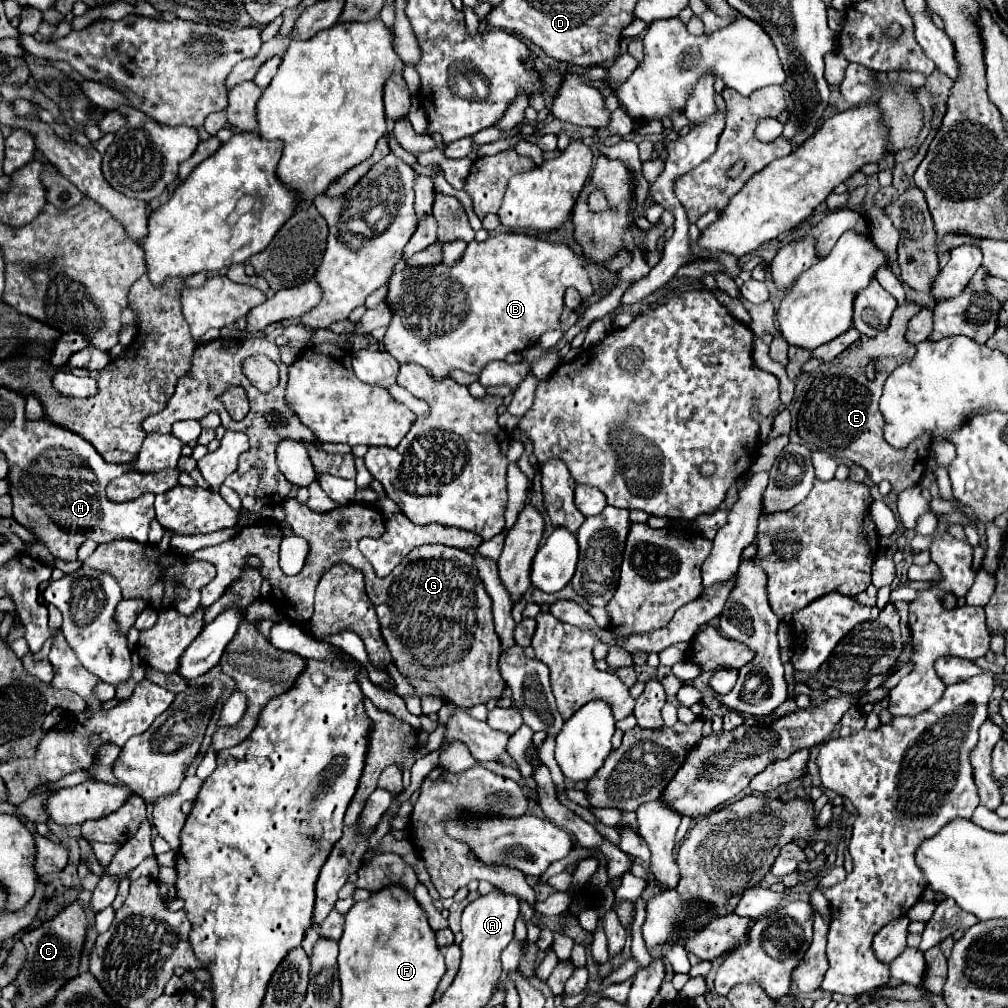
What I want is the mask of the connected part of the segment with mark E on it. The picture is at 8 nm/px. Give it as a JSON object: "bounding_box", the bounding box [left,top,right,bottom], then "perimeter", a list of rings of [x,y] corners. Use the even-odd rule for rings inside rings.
{"bounding_box":[798,303,928,501],"perimeter":[[[904,303],[898,305],[898,309],[894,311],[888,329],[880,331],[874,339],[868,339],[864,343],[858,343],[856,347],[852,347],[844,357],[838,359],[838,363],[830,363],[824,365],[822,369],[818,369],[814,373],[814,381],[810,391],[806,393],[806,399],[800,407],[800,415],[798,415],[798,435],[816,445],[820,451],[830,453],[832,457],[842,457],[842,459],[850,459],[856,465],[864,467],[870,475],[870,479],[874,483],[880,481],[890,481],[892,485],[892,493],[890,499],[896,501],[896,495],[902,489],[914,487],[920,483],[924,471],[926,471],[926,463],[928,463],[928,437],[920,437],[914,439],[908,447],[904,447],[904,451],[896,451],[894,447],[890,447],[890,443],[886,443],[884,439],[884,417],[880,415],[878,409],[878,401],[882,395],[882,387],[884,381],[888,379],[888,375],[902,363],[906,363],[908,359],[912,359],[916,347],[912,343],[906,341],[906,329],[908,329],[908,321],[922,309],[922,305],[918,303]],[[874,359],[876,361],[876,379],[868,381],[868,377],[864,375],[864,367],[866,363]]]}

